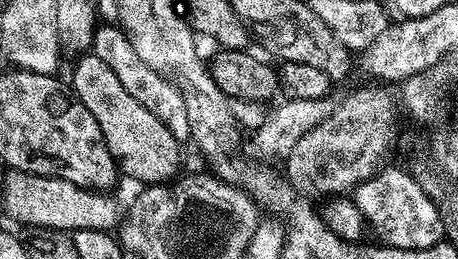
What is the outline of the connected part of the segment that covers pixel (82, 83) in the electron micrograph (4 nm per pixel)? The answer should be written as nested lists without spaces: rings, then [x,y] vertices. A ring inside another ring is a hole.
[[[85,54],[78,60],[81,61],[73,70],[71,91],[80,98],[83,106],[87,106],[87,110],[91,110],[91,114],[95,114],[95,120],[103,130],[105,144],[120,171],[124,175],[126,172],[133,180],[142,180],[140,183],[145,186],[172,181],[178,175],[177,167],[181,164],[182,145],[175,134],[171,134],[171,130],[167,130],[167,126],[163,126],[163,122],[159,122],[147,106],[142,106],[137,99],[131,98],[131,94],[127,94],[127,90],[123,90],[119,78],[115,78],[115,70],[111,70],[103,58]]]

